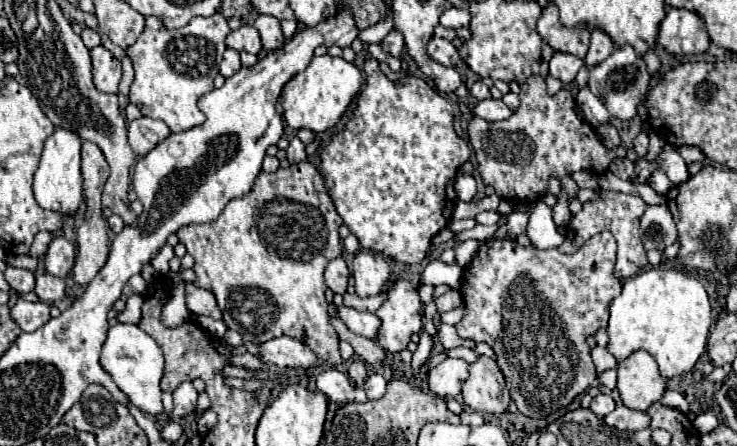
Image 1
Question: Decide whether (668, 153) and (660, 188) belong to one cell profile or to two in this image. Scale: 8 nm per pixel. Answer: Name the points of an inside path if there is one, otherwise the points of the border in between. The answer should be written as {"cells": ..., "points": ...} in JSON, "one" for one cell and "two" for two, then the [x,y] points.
{"cells":"two","points":[[659,169],[662,173],[666,174],[666,177],[672,182],[673,186]]}

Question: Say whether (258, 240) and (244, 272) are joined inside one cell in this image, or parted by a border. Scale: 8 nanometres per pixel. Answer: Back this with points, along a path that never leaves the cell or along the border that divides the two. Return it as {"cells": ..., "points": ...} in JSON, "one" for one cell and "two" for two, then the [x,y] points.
{"cells":"one","points":[[259,261]]}

